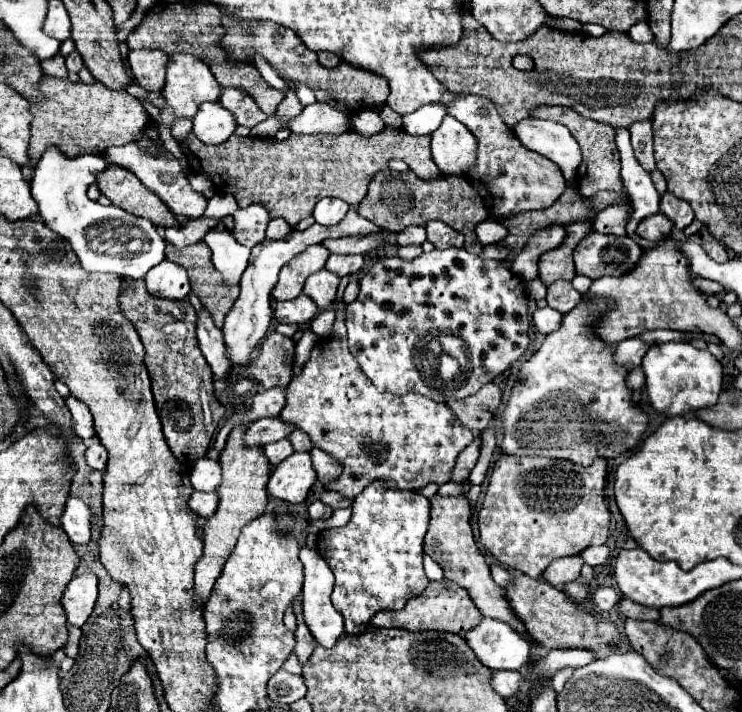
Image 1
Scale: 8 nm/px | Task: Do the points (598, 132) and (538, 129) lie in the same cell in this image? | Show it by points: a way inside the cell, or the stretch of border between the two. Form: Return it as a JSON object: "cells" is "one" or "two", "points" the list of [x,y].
{"cells":"two","points":[[530,116],[562,123],[569,129],[575,141],[579,143],[582,151],[582,163],[577,169],[575,183]]}

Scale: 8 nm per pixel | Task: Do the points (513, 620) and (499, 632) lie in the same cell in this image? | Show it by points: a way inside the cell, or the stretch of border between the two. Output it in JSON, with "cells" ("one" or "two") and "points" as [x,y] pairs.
{"cells":"two","points":[[484,616],[499,621],[504,621],[507,625],[510,625],[521,637],[523,637],[523,639],[526,639],[531,644],[529,664]]}

